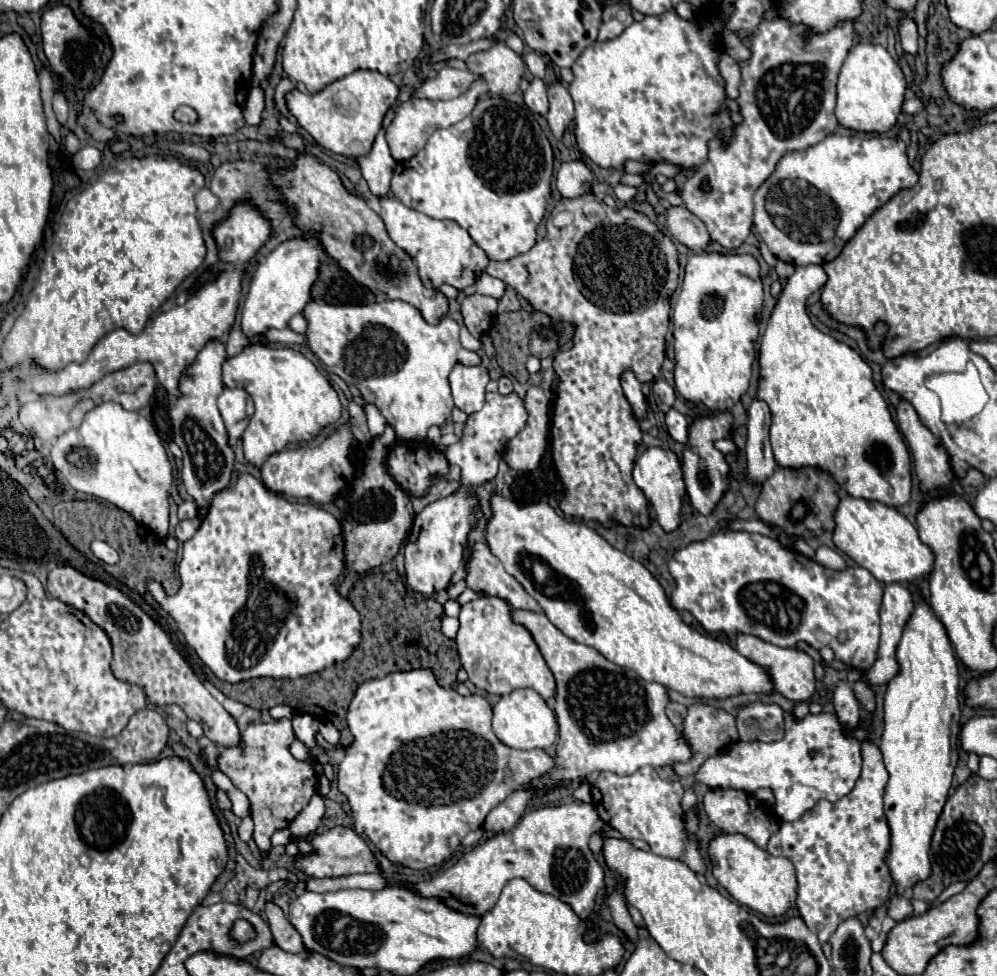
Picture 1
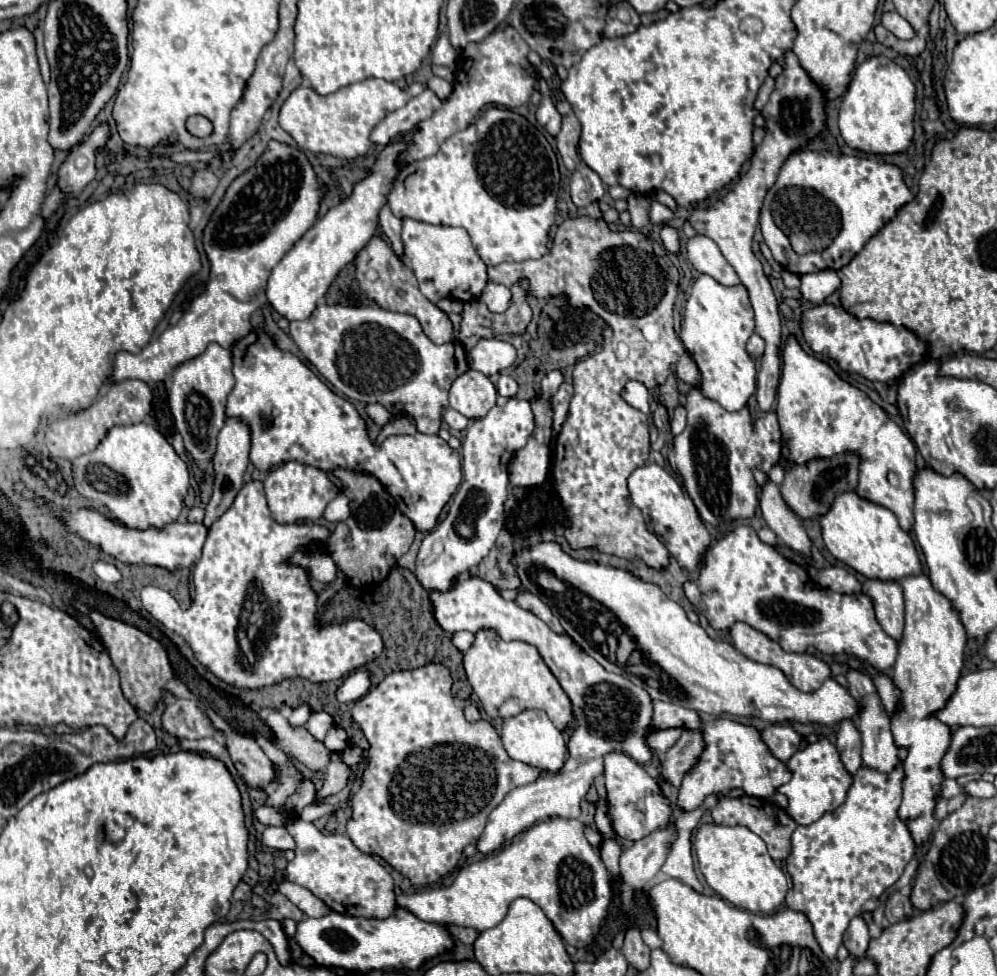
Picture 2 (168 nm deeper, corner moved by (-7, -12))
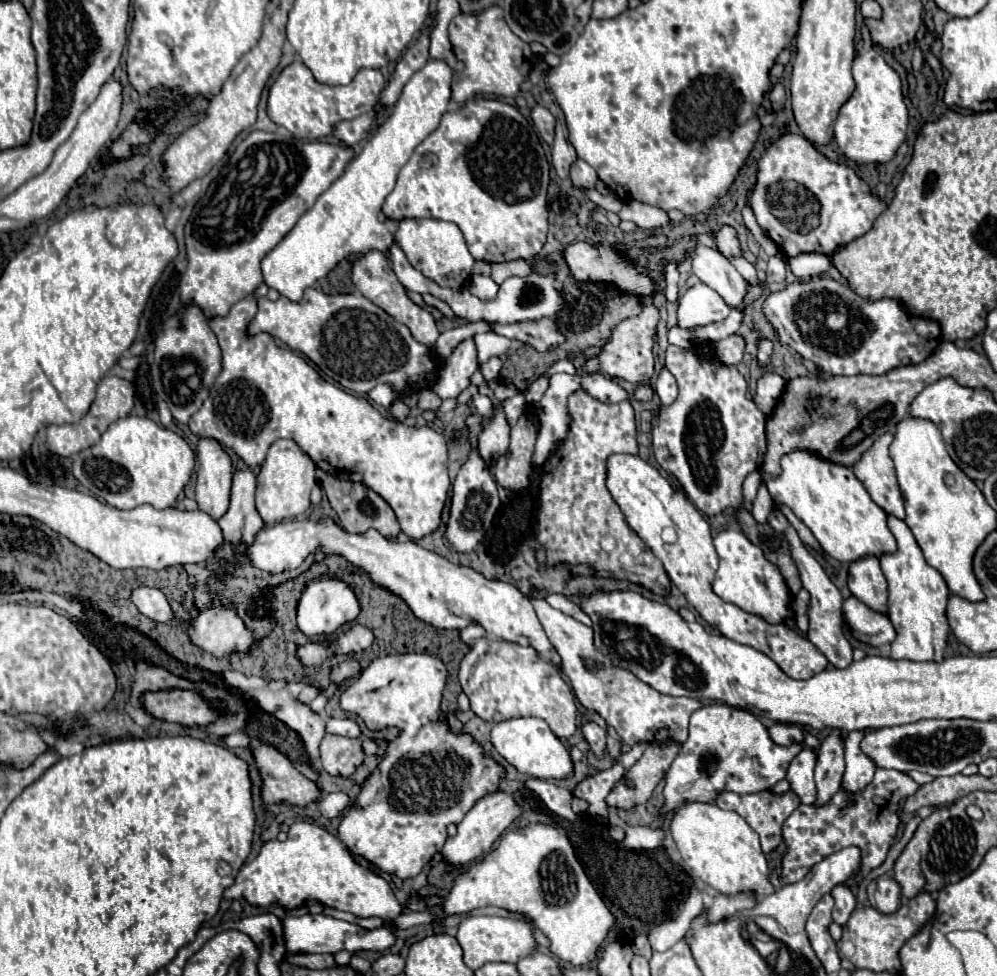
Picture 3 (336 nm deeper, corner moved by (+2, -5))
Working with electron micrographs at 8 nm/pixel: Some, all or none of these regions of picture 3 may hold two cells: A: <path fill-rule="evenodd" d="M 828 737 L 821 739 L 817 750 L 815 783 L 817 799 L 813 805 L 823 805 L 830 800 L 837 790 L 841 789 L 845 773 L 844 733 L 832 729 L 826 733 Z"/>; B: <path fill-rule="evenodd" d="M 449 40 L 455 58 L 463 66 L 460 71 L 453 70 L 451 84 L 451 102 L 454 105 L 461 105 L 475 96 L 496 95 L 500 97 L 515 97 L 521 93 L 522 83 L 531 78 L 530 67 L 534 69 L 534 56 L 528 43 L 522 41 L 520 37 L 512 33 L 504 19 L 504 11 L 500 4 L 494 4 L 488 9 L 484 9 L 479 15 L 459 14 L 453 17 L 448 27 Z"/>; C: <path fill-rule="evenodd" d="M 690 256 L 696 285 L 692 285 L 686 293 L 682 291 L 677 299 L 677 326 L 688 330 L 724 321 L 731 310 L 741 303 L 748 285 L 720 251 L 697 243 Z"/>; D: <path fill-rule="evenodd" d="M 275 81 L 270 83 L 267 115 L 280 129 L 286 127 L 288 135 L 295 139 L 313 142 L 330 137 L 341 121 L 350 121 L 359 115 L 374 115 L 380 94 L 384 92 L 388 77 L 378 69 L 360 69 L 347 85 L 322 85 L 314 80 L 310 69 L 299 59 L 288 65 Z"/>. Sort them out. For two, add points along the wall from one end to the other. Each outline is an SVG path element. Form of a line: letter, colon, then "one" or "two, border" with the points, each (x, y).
A: one
B: one
C: two, border (696, 281), (705, 282), (711, 286), (732, 308)
D: one

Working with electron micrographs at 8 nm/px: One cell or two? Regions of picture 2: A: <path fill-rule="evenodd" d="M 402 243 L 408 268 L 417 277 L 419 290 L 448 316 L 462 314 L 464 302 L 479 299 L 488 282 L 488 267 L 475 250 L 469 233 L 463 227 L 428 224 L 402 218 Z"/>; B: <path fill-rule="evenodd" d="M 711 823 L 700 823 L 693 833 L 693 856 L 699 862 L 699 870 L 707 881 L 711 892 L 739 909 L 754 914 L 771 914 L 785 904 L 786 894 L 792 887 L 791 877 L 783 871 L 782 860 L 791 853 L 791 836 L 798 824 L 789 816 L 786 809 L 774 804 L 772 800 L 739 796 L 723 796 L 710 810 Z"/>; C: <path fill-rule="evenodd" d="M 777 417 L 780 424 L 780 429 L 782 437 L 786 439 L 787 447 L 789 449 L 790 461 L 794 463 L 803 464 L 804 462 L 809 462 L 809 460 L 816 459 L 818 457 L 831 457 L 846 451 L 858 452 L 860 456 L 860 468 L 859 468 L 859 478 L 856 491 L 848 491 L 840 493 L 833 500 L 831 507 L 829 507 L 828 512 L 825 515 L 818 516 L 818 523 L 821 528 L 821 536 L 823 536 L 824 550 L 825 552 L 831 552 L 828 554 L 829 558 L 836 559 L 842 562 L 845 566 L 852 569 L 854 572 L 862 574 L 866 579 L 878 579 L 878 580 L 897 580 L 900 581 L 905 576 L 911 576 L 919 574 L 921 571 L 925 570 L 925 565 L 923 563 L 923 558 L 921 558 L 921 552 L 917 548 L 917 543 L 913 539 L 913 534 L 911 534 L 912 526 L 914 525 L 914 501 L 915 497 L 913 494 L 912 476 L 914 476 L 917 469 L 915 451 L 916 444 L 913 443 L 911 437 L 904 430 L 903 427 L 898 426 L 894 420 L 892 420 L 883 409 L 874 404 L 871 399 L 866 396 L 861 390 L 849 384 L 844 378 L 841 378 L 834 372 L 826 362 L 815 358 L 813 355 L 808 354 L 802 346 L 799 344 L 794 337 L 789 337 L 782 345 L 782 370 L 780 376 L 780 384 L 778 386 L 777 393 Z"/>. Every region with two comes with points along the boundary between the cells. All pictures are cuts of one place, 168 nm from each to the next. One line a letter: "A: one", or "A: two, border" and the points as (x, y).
A: two, border (435, 302), (439, 299), (450, 297), (458, 299), (463, 303)
B: two, border (712, 821), (727, 825), (745, 825), (764, 842), (770, 857), (780, 864)
C: two, border (856, 490), (866, 499), (884, 505), (894, 515), (900, 527), (910, 533)

